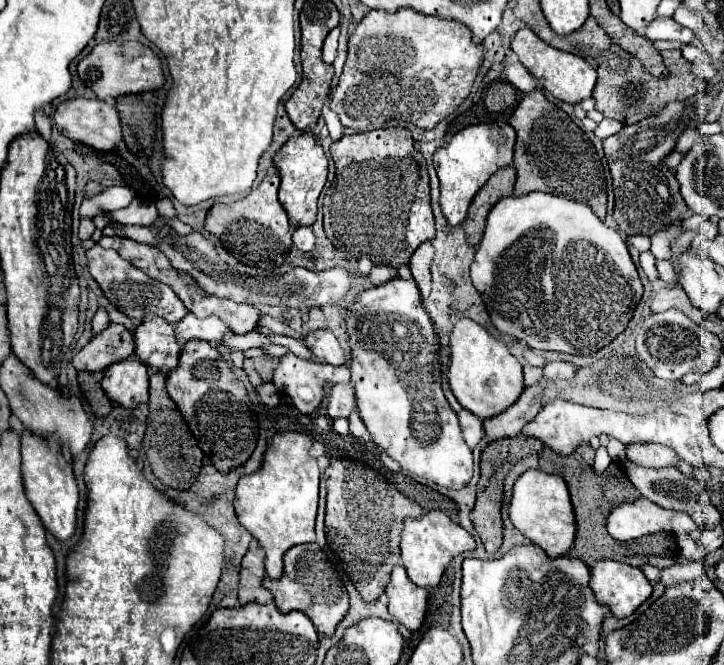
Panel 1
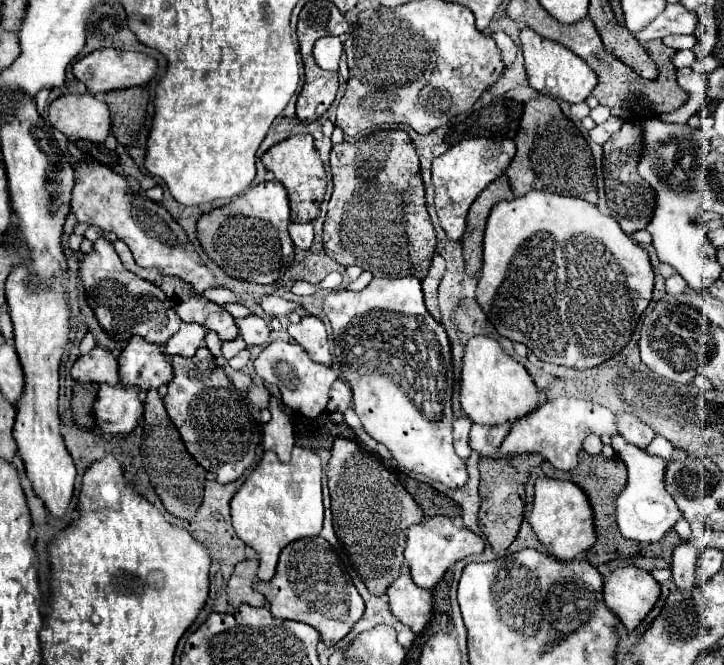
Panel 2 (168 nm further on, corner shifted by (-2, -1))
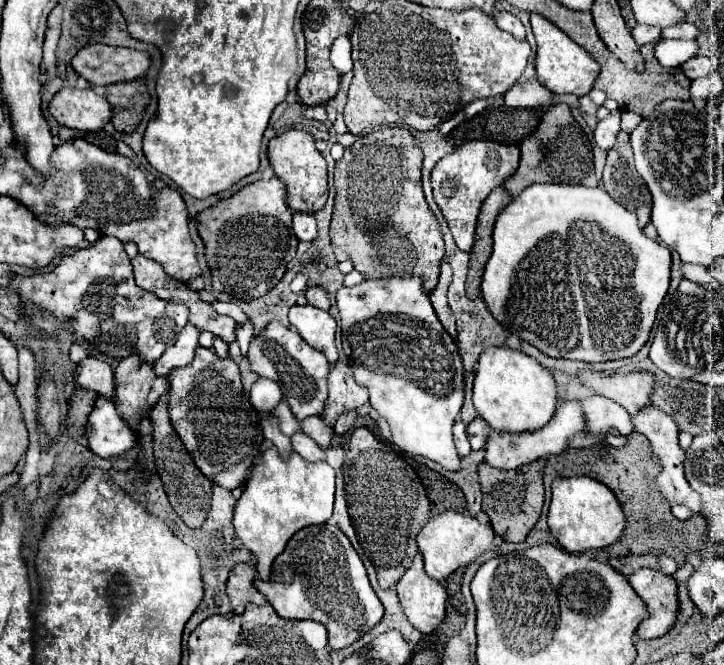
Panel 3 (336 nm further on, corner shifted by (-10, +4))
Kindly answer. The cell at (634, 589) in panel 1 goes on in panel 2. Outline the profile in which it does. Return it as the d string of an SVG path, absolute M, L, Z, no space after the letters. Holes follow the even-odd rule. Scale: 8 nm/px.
M618 567L604 577L604 603L626 629L636 629L658 597L658 581L644 569Z

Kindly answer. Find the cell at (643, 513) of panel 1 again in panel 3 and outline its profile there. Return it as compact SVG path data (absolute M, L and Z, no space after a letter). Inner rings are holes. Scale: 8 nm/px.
M646 406L644 410L640 410L638 414L630 416L632 424L634 424L634 430L644 434L650 444L652 444L652 450L656 454L656 458L660 460L662 464L662 470L660 474L656 476L656 488L668 498L668 502L674 506L674 504L684 504L688 506L692 512L696 514L702 514L702 502L700 502L700 496L690 488L688 480L684 478L684 468L682 468L682 462L684 462L684 450L678 446L678 426L676 422L672 420L672 416L664 414L662 410L658 410L656 406Z

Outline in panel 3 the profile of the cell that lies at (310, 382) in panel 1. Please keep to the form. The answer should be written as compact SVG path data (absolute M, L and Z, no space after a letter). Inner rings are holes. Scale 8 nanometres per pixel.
M278 320L268 322L264 330L250 340L248 360L254 374L258 374L260 378L270 378L280 386L282 400L290 406L296 420L318 416L324 410L324 402L328 398L326 378L330 372L330 364L326 356L310 348L292 326L284 326Z

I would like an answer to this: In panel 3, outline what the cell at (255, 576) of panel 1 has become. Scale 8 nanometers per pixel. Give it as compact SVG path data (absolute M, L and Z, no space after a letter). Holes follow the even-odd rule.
M238 564L226 582L226 594L230 598L230 606L234 614L242 614L246 604L256 604L262 606L266 604L264 596L254 588L254 576L256 576L256 566L254 564Z

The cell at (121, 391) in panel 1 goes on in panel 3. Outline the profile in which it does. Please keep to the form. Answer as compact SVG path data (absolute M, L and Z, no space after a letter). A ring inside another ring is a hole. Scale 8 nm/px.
M98 396L86 426L88 448L100 458L114 458L130 450L136 438L138 436L118 416L114 402Z

